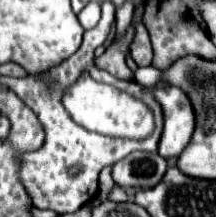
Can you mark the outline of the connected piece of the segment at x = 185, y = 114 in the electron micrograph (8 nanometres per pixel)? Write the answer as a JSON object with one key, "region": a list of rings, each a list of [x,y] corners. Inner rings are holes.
{"region":[[[147,88],[149,94],[163,108],[163,134],[159,140],[159,154],[163,158],[179,156],[191,140],[195,118],[191,112],[191,102],[179,88]]]}

